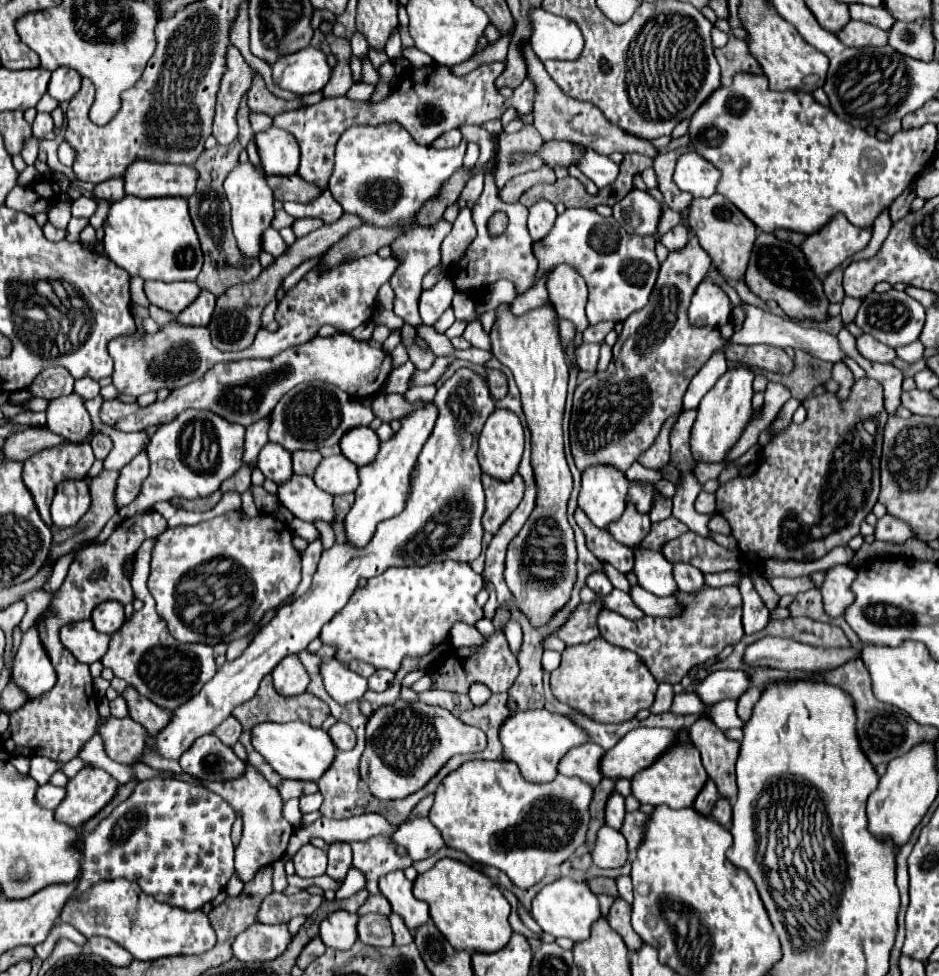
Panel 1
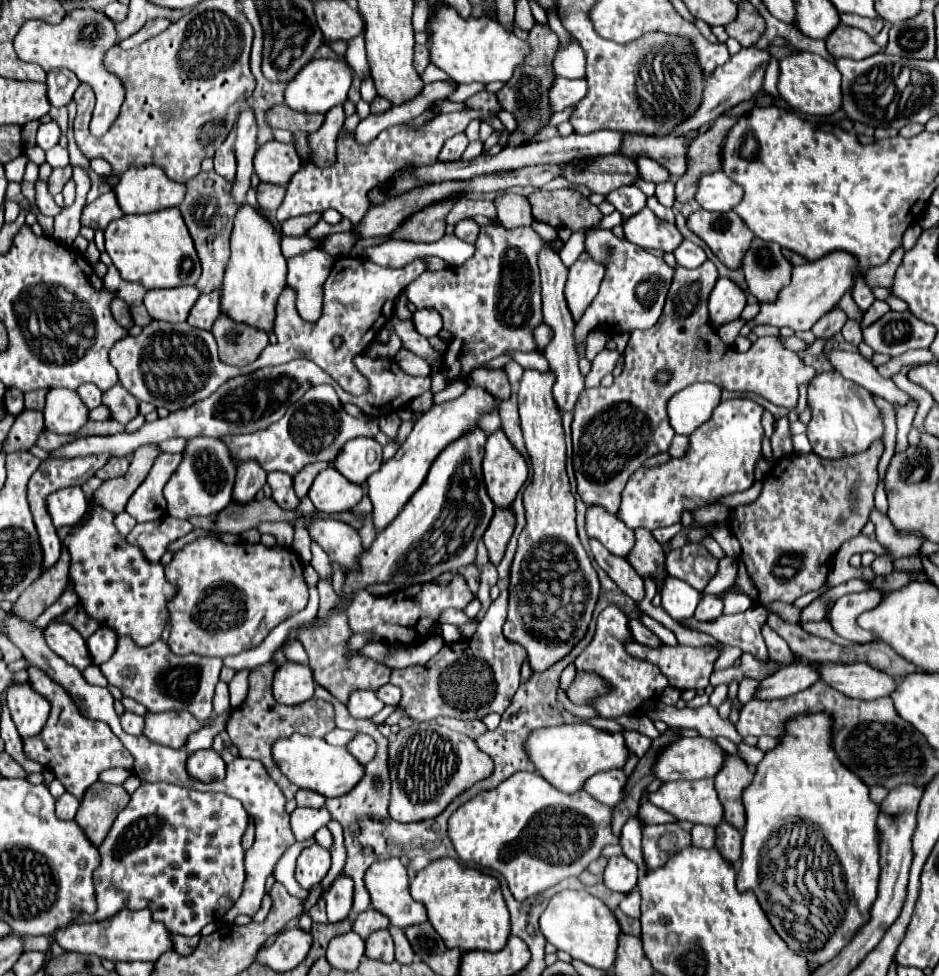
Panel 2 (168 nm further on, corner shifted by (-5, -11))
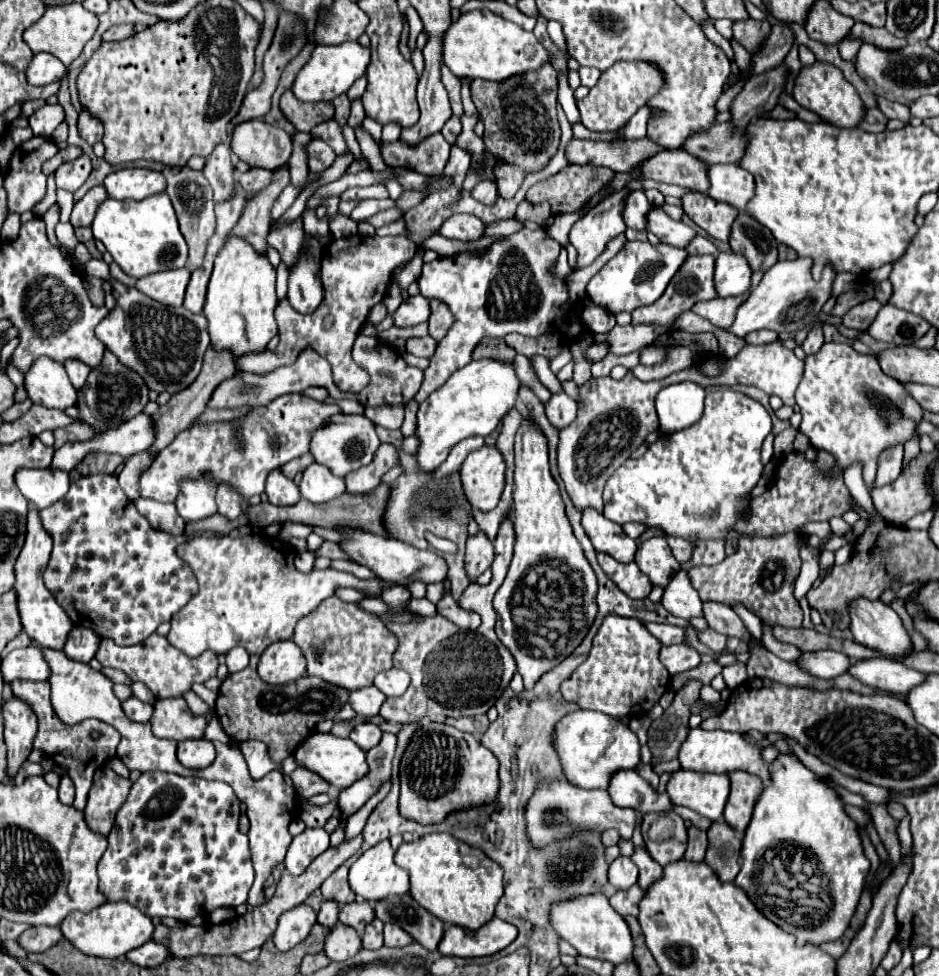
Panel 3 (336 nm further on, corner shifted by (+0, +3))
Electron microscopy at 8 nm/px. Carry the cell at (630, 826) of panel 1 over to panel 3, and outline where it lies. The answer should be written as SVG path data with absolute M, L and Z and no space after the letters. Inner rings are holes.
M652 813L643 816L641 829L642 835L644 836L644 843L646 843L646 849L648 849L648 853L652 855L652 859L658 861L660 865L668 865L668 863L672 863L672 861L676 861L676 859L682 859L682 855L684 855L684 851L686 851L686 839L688 839L684 819L680 819L678 815L674 815L676 829L674 829L672 839L656 843L656 841L648 839L648 835L646 835L648 825L654 821L654 817L650 817L650 815L652 815Z

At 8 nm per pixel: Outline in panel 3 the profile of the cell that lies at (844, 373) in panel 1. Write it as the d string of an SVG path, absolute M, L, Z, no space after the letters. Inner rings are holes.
M824 343L822 349L804 359L804 375L795 393L795 400L802 411L800 431L808 435L814 449L826 449L836 457L840 467L848 467L854 461L864 461L864 483L866 489L872 491L876 479L876 461L880 451L890 445L906 443L912 435L916 435L914 427L922 419L922 407L904 391L900 381L888 377L878 361L870 355L856 353L850 345L844 343Z

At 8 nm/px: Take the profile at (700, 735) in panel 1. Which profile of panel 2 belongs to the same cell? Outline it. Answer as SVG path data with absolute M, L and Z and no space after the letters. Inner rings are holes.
M727 755L725 767L715 777L715 787L725 809L725 821L739 831L745 827L745 807L741 795L751 785L751 781L753 773L739 757L733 755Z

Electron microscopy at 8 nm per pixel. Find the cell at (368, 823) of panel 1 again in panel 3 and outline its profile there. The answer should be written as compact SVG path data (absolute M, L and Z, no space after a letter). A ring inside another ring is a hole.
M332 799L328 805L324 807L314 807L314 805L306 805L300 813L300 819L306 823L306 827L324 827L326 821L334 815L336 809L336 799Z

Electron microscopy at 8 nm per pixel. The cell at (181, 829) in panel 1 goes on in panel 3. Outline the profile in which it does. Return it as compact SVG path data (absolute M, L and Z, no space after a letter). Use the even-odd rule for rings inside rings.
M160 771L142 773L138 777L138 781L132 785L128 801L124 801L124 805L118 809L116 823L114 823L112 831L108 833L108 849L102 855L100 865L98 865L100 891L104 893L106 901L128 901L130 905L138 907L148 917L174 917L180 921L194 919L200 913L210 915L214 909L220 909L220 907L238 907L238 905L246 903L248 891L254 881L254 869L252 869L250 851L248 851L248 837L238 831L238 817L240 817L240 801L226 783L198 779L198 777L182 777L176 773L160 773Z

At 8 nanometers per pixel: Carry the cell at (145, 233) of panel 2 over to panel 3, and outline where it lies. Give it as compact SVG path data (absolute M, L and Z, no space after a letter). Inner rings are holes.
M166 193L152 195L142 201L106 199L96 211L92 231L94 237L104 243L114 261L122 267L122 271L136 279L156 271L180 269L186 265L188 259L188 247L180 233L170 197Z

